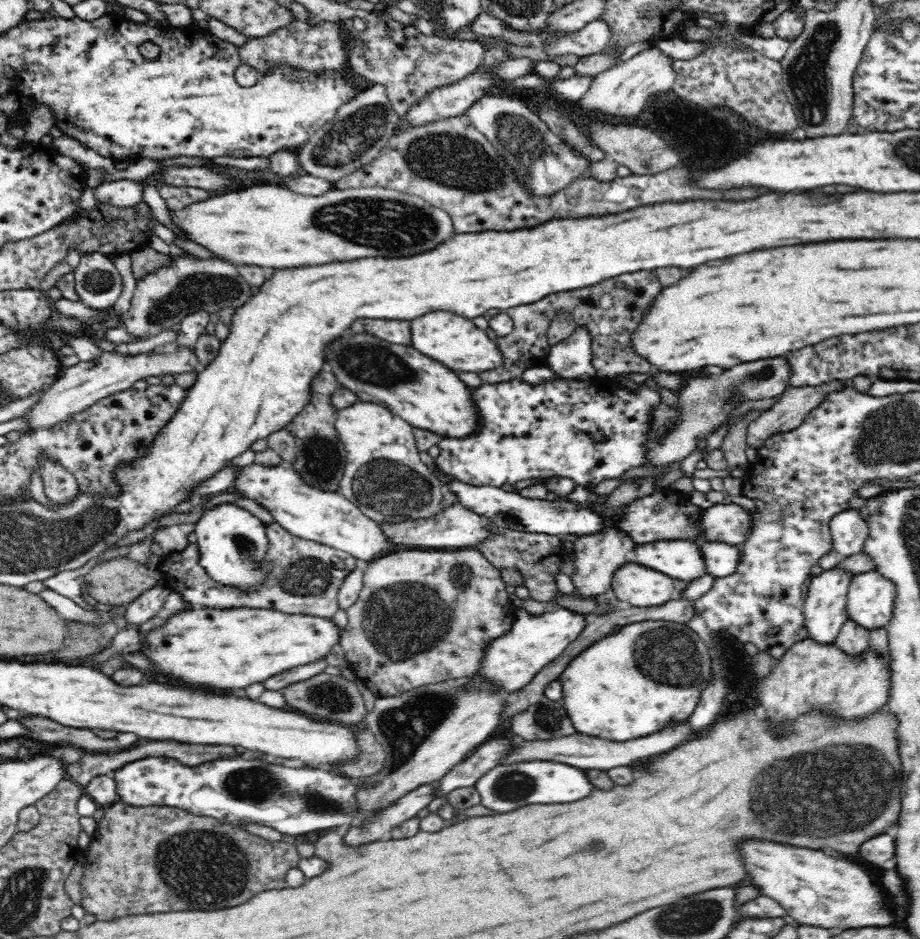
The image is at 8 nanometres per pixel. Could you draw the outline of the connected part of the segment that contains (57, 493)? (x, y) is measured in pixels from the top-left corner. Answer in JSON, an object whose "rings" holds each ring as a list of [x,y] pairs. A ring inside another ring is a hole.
{"rings":[[[40,462],[43,491],[53,506],[68,506],[78,498],[79,486],[75,476],[66,472],[59,464]]]}

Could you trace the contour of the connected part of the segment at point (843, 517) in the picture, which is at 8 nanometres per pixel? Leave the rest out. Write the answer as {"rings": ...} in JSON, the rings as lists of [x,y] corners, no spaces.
{"rings":[[[848,509],[836,514],[830,522],[831,537],[836,555],[840,558],[864,551],[864,544],[871,536],[870,527],[858,509]]]}

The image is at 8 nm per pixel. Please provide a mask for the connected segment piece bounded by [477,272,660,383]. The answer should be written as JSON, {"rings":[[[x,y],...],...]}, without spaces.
{"rings":[[[636,272],[636,274],[626,273],[607,278],[594,286],[554,293],[538,302],[510,308],[505,313],[513,321],[512,332],[503,337],[494,336],[503,363],[477,375],[484,383],[499,383],[520,377],[527,368],[544,366],[548,351],[546,334],[551,322],[562,312],[574,318],[577,327],[588,331],[592,350],[591,363],[597,370],[598,378],[609,380],[621,373],[642,374],[652,371],[654,370],[652,363],[642,354],[638,355],[634,351],[636,347],[632,334],[643,324],[642,320],[648,316],[646,312],[652,310],[658,294],[660,294],[660,286],[654,280],[654,276],[650,276],[648,272]]]}

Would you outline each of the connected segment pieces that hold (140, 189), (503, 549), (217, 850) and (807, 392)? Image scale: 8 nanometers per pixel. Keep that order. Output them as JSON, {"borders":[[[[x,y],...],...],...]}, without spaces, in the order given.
{"borders":[[[[150,174],[142,180],[118,180],[117,182],[100,183],[92,188],[97,204],[105,204],[112,208],[136,208],[143,204],[146,187],[158,188],[163,182],[161,174]]],[[[490,527],[488,538],[480,540],[472,547],[482,554],[486,561],[496,570],[517,570],[523,578],[524,588],[530,593],[530,598],[540,602],[556,601],[556,574],[561,572],[563,562],[560,560],[561,536],[535,534],[530,532],[499,529]]],[[[119,801],[103,808],[103,811],[104,815],[91,837],[89,851],[84,856],[85,868],[81,880],[82,906],[98,921],[108,922],[128,914],[224,910],[238,906],[258,892],[286,888],[286,873],[297,868],[300,859],[295,843],[269,841],[246,832],[240,826],[194,816],[174,807],[138,807]]],[[[838,380],[818,386],[786,389],[778,402],[748,423],[747,448],[757,449],[773,434],[796,430],[825,394],[842,388]]]]}

